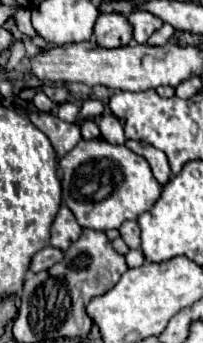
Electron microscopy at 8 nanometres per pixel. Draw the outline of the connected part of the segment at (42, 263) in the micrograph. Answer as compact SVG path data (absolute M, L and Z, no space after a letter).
M46 246L46 248L40 250L38 254L34 254L34 258L32 258L32 262L30 262L30 272L36 274L36 272L42 272L42 270L48 270L48 266L60 262L62 256L64 256L62 250L56 250L56 248L52 248L52 246Z

